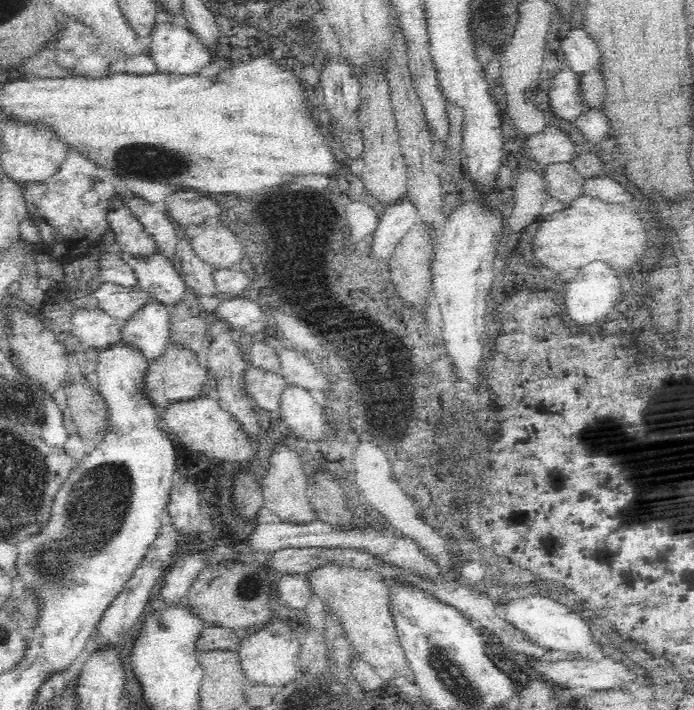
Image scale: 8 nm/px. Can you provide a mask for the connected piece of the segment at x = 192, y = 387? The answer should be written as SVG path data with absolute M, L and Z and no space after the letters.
M170 342L166 352L149 363L145 378L146 394L154 401L156 407L165 410L176 402L186 402L200 397L206 378L208 378L208 368L200 365L197 352L182 343Z

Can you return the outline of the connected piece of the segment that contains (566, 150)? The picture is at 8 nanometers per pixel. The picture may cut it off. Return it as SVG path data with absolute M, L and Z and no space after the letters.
M546 126L543 132L536 133L534 135L528 135L522 140L520 140L520 144L524 149L524 156L527 158L532 158L538 164L538 167L543 167L547 164L561 163L574 160L581 150L574 144L574 140L564 132L564 130L560 130L558 126Z

